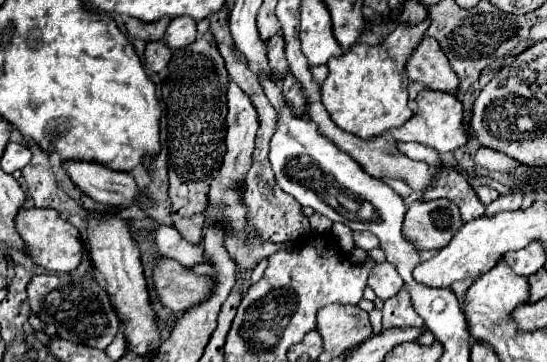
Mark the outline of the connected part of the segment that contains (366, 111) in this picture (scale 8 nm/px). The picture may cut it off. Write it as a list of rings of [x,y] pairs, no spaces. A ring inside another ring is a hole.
[[[427,16],[422,23],[407,27],[407,31],[399,31],[399,27],[405,29],[405,25],[399,23],[382,44],[369,47],[357,43],[347,53],[327,63],[329,75],[321,85],[321,99],[337,127],[361,139],[373,139],[411,119],[413,111],[407,105],[409,79],[405,73],[405,61],[421,42],[430,24],[431,18]]]

